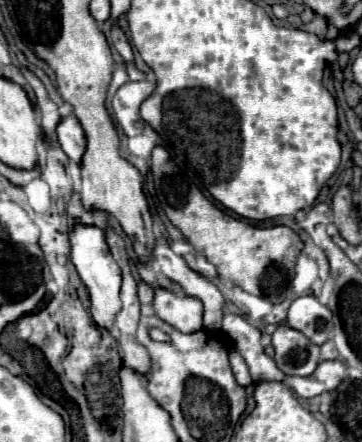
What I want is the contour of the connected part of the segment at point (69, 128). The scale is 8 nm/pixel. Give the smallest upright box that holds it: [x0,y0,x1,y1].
[57,114,85,164]

